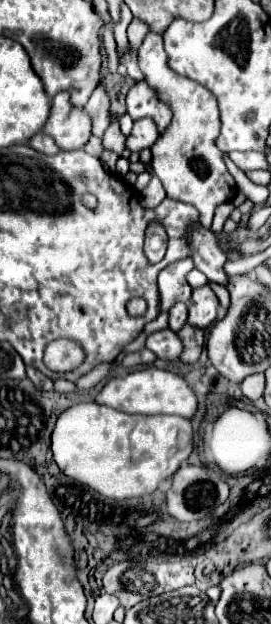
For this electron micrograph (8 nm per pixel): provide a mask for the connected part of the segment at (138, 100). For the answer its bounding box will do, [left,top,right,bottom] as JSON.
[127,79,173,131]

